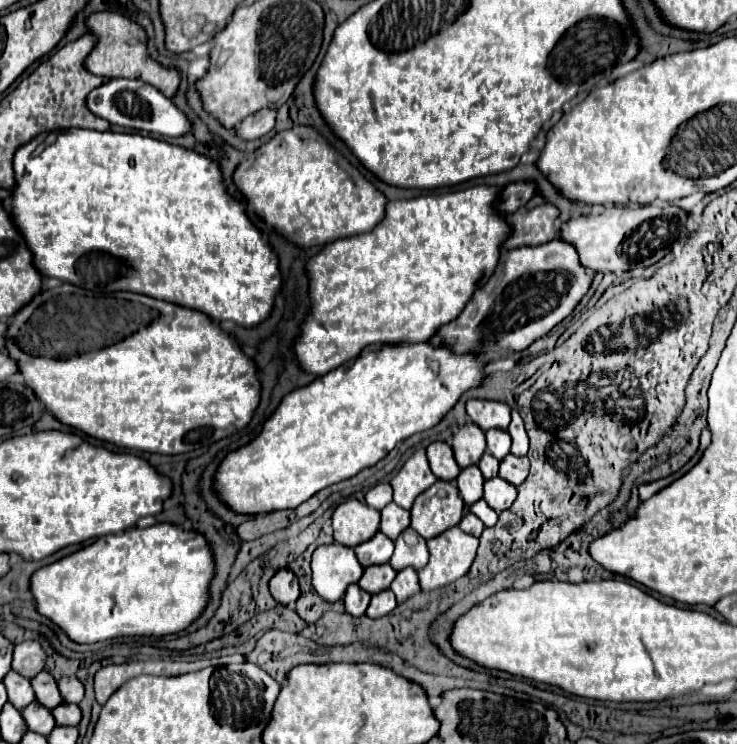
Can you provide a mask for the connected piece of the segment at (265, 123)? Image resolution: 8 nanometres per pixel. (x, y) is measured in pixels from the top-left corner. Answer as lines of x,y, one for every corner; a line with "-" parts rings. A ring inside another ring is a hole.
263,108
263,110
247,116
247,120
243,120
235,128
235,132
243,140
255,140
255,138
261,138
263,134
267,134
273,126
275,126
275,110

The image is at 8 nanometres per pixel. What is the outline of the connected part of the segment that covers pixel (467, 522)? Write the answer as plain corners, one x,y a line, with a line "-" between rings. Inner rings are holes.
467,512
463,518
461,518
461,522
459,522
459,528
463,530
463,532
469,532
469,534
473,534
473,536
481,536
481,532
483,532
483,522
475,516
475,514
471,514
471,512

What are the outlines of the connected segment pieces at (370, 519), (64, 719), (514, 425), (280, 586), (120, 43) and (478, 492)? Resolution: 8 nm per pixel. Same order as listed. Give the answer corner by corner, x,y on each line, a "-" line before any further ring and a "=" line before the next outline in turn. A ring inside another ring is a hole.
349,498
339,504
333,512
333,538
343,546
357,546
369,540
379,530
379,512
359,502
357,498
=
59,704
51,710
57,726
77,726
81,720
81,710
77,704
=
511,410
511,424
507,428
509,436
511,436
511,452
515,452
515,456
523,456
529,450
529,440
523,428
523,420
519,416
519,412
=
289,568
277,570
277,574
269,580
269,590
271,590
271,596
279,604
285,604
285,606
293,604
301,594
299,592
299,580
=
99,12
99,14
89,14
85,18
85,26
87,26
87,32
95,36
95,46
83,64
91,74
103,78
143,80
143,82
155,86
165,96
173,96
177,92
177,88
179,88
177,70
173,70
173,68
167,70
149,58
147,44
145,44
145,40
147,40
145,32
135,22
131,22
129,18
125,18
117,12
=
477,464
469,466
469,468
463,468
459,472
459,476
455,478
457,482
457,488
461,492
461,498
465,500
465,510
469,508
469,504
473,504
473,500
479,500
483,496
483,474
479,470

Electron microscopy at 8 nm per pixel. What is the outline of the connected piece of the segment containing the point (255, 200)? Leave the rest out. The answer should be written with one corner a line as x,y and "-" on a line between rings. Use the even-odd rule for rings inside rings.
309,126
277,132
267,144
245,154
233,172
233,184
265,224
299,248
369,232
387,204
375,186

